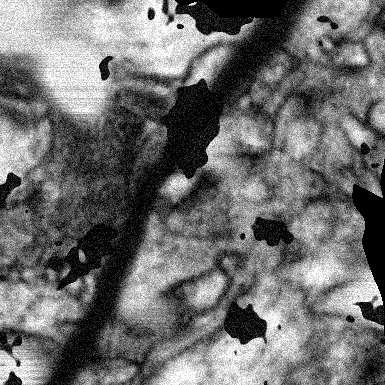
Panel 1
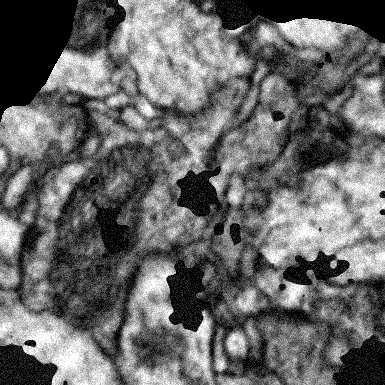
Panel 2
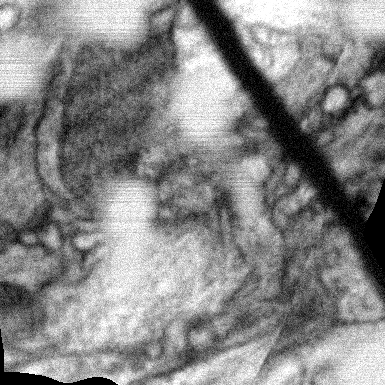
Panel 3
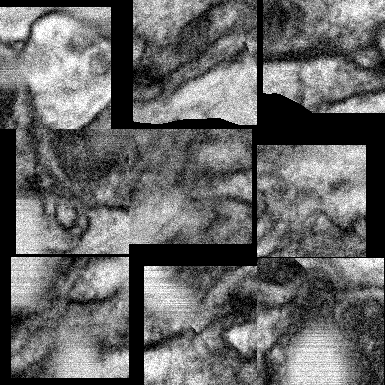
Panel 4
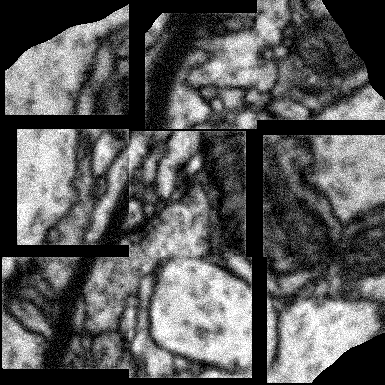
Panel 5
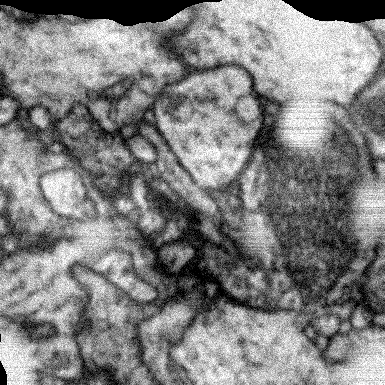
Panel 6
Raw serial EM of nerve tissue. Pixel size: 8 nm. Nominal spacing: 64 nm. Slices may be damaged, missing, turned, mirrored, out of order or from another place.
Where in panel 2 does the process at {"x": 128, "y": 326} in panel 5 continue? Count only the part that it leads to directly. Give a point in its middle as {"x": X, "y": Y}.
{"x": 237, "y": 343}

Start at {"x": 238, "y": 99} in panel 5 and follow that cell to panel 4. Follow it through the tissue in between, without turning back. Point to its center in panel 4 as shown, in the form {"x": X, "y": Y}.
{"x": 65, "y": 214}

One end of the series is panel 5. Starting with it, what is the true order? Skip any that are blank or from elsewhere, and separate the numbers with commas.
5, 1, 4, 6, 3, 2

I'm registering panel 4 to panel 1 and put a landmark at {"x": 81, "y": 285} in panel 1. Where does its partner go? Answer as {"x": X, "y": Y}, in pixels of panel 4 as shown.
{"x": 74, "y": 216}

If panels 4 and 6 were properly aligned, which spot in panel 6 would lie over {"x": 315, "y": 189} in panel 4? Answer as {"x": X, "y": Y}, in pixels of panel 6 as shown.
{"x": 95, "y": 84}

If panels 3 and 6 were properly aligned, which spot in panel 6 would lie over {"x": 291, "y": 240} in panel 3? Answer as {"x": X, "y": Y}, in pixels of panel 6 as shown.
{"x": 139, "y": 329}

